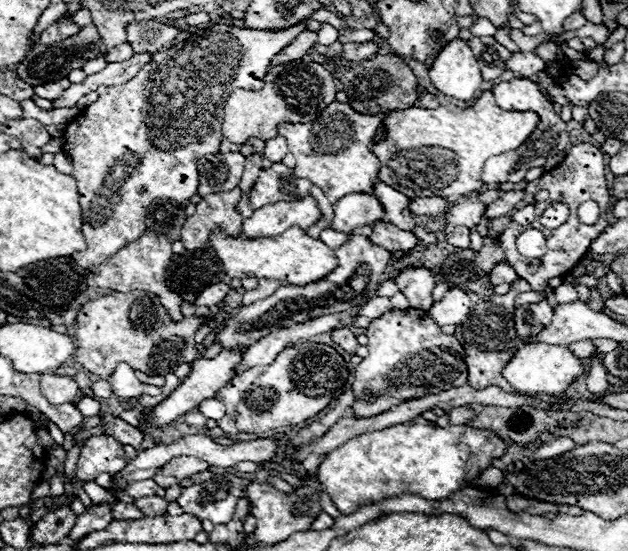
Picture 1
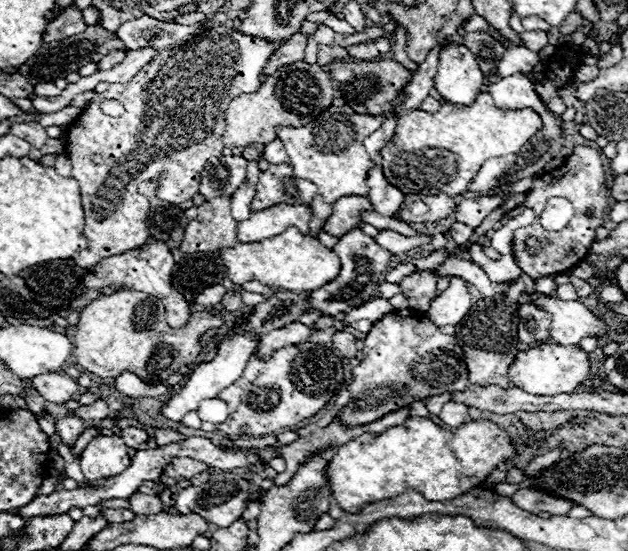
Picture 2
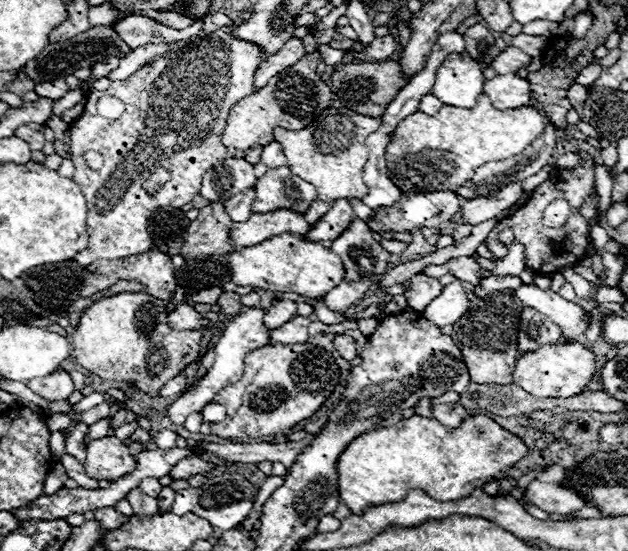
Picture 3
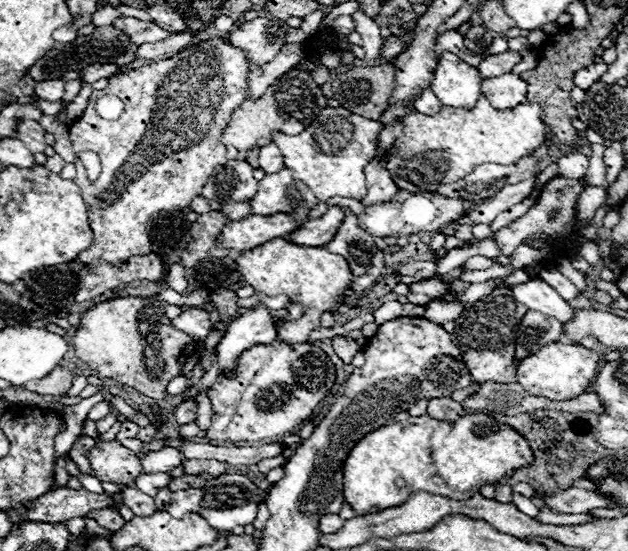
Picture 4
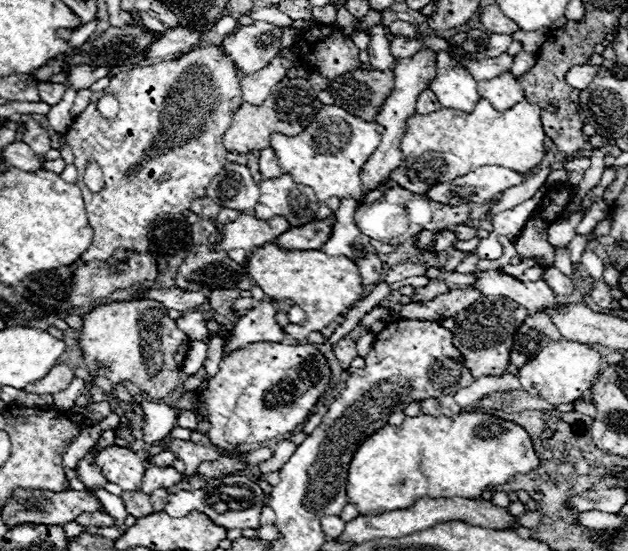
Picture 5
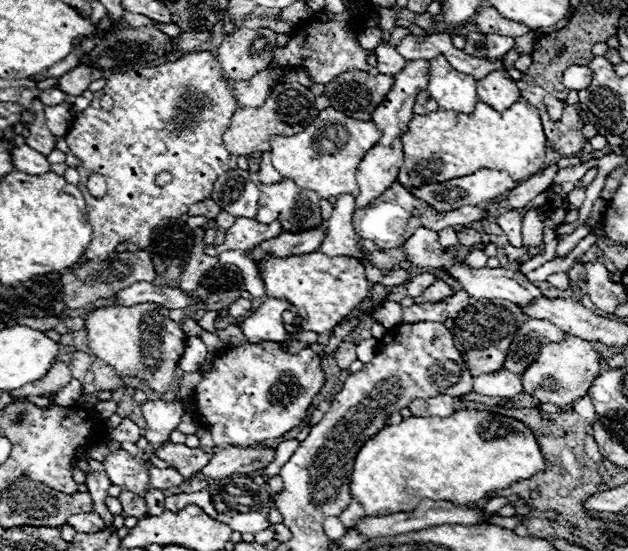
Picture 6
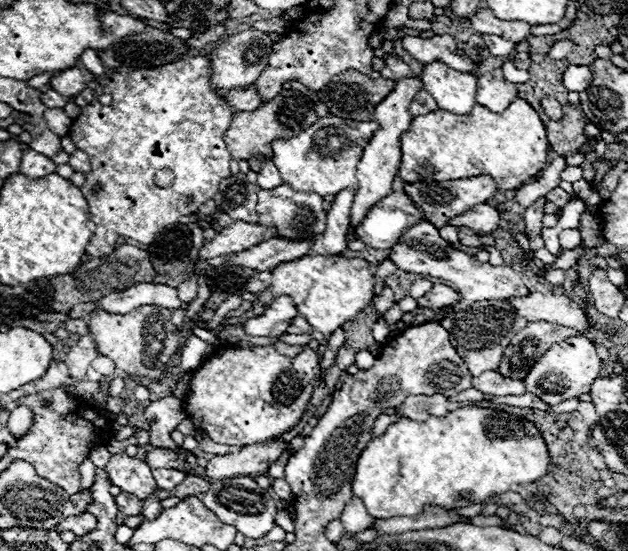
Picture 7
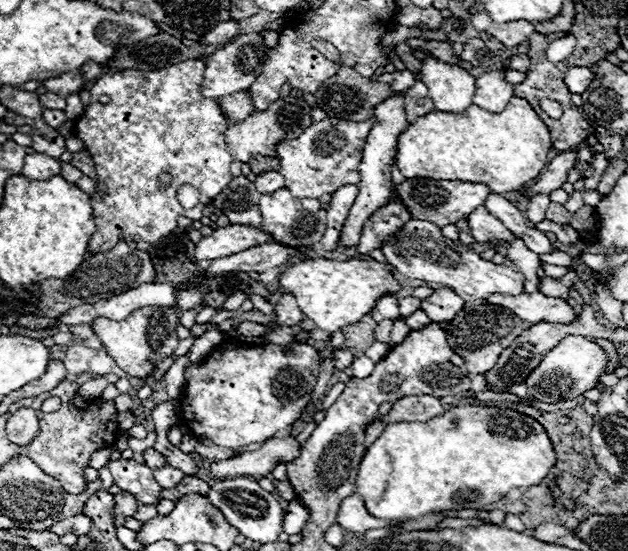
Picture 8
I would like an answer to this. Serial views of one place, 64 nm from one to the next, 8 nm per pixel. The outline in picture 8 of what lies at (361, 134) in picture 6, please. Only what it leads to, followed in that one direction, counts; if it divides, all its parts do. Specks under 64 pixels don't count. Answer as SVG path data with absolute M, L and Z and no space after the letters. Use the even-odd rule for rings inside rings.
M324 118L314 122L302 136L276 144L280 158L280 174L286 180L286 188L298 198L320 198L334 194L346 184L358 184L358 164L362 160L362 148L374 122L344 122L340 118Z

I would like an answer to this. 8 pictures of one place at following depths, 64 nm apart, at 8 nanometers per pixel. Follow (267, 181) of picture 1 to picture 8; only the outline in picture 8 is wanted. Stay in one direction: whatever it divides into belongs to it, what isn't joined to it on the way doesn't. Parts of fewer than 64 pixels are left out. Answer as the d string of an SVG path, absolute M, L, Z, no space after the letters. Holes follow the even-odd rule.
M288 188L276 190L276 194L262 194L260 196L260 214L262 214L262 228L272 234L276 242L286 246L312 246L320 242L324 228L326 228L326 210L322 208L318 198L294 198Z

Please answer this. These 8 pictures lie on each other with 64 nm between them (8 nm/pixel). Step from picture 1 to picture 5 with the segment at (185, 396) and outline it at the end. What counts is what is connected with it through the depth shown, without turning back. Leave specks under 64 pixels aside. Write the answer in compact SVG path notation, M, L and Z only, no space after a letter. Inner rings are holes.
M260 302L254 310L234 322L232 336L224 344L224 354L244 348L254 342L282 342L284 332L274 320L276 308L270 302ZM182 410L178 414L178 426L180 428L196 428L196 424L198 424L198 418L192 410Z

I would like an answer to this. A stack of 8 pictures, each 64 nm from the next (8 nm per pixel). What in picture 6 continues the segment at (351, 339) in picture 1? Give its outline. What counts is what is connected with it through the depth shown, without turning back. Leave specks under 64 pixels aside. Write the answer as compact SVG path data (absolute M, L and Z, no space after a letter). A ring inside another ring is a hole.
M342 342L336 350L334 350L334 358L336 358L336 362L338 362L338 366L342 368L342 370L346 370L354 360L356 360L356 350L354 350L356 346L352 344L352 342Z

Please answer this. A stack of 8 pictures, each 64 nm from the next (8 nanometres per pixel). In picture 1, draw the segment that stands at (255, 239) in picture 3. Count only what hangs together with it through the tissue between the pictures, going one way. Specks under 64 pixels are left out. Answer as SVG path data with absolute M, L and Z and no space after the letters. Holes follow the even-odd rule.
M304 196L298 202L278 202L276 206L264 206L264 210L254 210L250 218L242 224L244 236L278 236L290 226L300 226L308 230L322 218L318 202L314 196Z

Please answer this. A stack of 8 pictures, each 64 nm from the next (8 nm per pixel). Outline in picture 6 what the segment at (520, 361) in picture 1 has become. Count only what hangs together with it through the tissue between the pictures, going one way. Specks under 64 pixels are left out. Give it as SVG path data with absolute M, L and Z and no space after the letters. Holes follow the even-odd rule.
M564 338L562 342L554 342L540 350L536 362L528 366L522 374L524 392L532 394L540 402L550 402L556 406L570 404L588 394L594 378L600 374L600 354L580 338Z

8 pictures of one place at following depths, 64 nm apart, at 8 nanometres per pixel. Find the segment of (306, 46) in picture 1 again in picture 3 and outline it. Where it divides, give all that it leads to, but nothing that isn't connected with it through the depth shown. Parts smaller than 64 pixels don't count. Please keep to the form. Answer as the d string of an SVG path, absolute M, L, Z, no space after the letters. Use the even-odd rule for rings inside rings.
M290 38L276 54L268 56L260 66L258 66L258 72L256 72L256 78L254 78L254 84L256 84L256 90L260 90L262 86L266 86L266 82L278 74L280 70L296 64L300 58L306 56L306 50L304 50L304 42L302 38Z

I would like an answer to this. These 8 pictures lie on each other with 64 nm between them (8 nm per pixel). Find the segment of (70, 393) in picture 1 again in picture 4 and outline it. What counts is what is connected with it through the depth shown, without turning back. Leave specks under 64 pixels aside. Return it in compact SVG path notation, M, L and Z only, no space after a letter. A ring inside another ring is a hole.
M58 366L56 370L52 370L52 374L48 374L48 378L40 378L36 382L26 382L26 390L36 392L40 396L54 396L60 398L64 396L72 386L72 372L68 368Z

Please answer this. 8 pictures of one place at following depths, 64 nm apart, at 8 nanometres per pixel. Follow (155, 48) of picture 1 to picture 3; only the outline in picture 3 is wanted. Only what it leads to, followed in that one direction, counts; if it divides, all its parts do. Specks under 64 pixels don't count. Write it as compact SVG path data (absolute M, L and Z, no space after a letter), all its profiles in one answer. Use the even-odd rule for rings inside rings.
M138 16L138 20L120 20L114 26L114 30L130 48L138 48L146 44L172 44L174 48L176 46L182 48L192 36L198 36L202 28L204 28L204 22L194 22L184 30L176 30L148 16Z

